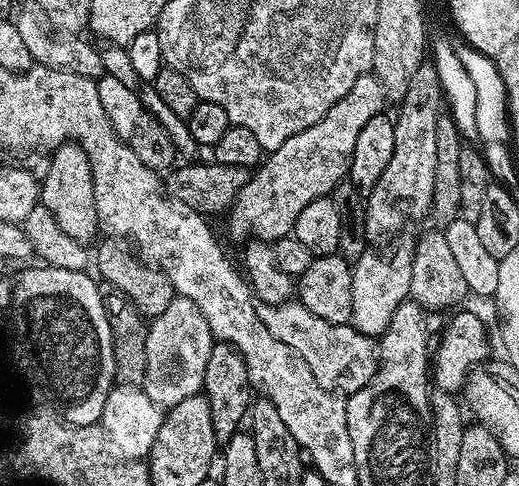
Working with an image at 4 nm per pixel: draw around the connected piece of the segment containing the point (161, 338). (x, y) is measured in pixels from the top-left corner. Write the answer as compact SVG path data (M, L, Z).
M175 295L169 307L147 326L145 339L145 379L141 386L157 403L160 409L168 411L183 399L198 394L203 387L205 367L213 348L213 338L205 315L184 297Z

